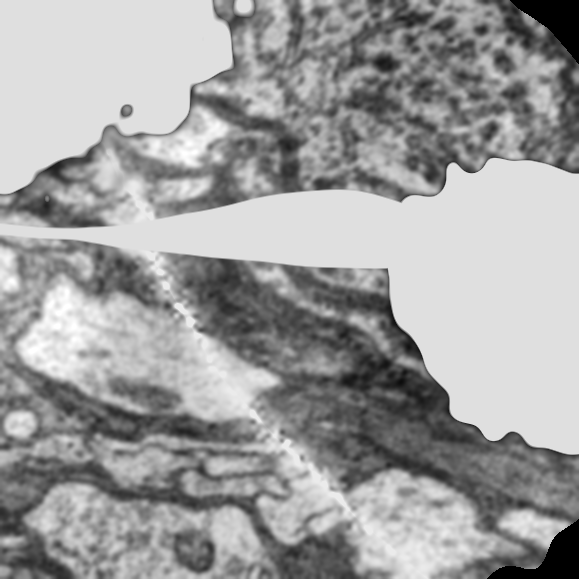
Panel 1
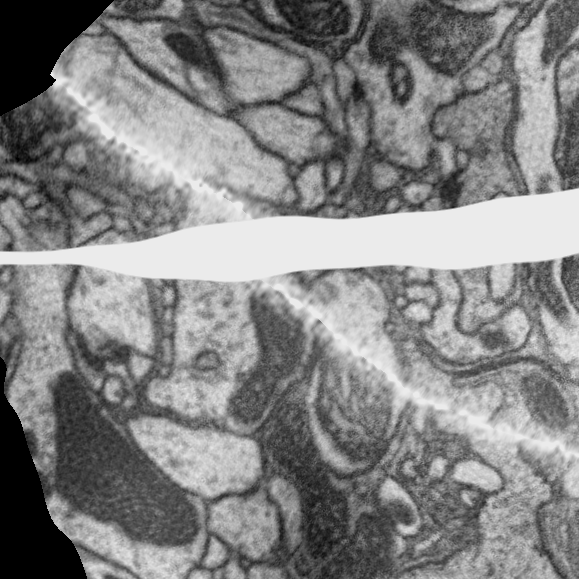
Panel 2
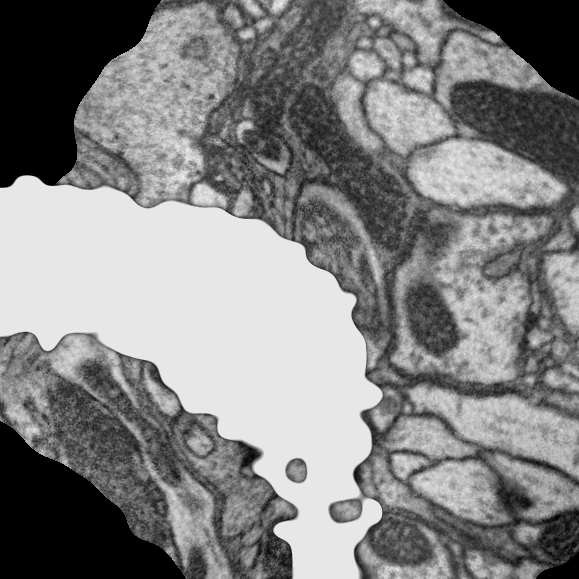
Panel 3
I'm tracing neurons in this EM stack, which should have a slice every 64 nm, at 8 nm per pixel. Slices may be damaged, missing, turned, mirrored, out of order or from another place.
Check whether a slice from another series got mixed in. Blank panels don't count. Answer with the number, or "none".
1

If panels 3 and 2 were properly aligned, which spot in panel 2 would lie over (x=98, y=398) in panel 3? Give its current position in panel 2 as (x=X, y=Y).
(x=578, y=312)

